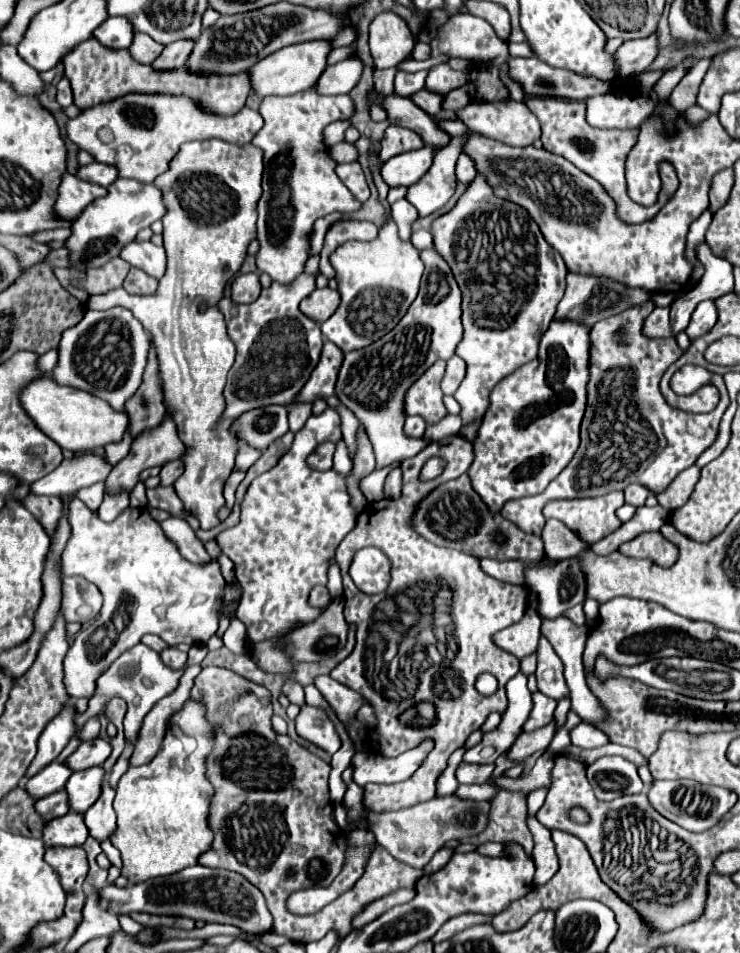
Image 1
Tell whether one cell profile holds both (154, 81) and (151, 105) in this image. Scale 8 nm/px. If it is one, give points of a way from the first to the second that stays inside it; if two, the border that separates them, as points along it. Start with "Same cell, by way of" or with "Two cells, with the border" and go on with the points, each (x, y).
Two cells, with the border (82, 111), (94, 108), (99, 104), (106, 104), (127, 94), (137, 93), (186, 96), (195, 101), (200, 111), (230, 116)

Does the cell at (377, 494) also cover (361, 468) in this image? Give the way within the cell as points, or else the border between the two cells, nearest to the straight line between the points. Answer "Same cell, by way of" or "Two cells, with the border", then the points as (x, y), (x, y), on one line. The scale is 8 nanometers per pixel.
Two cells, with the border (367, 503), (366, 497), (361, 491), (361, 488), (359, 488), (359, 484), (361, 480), (363, 480), (363, 478), (370, 475), (375, 470)

